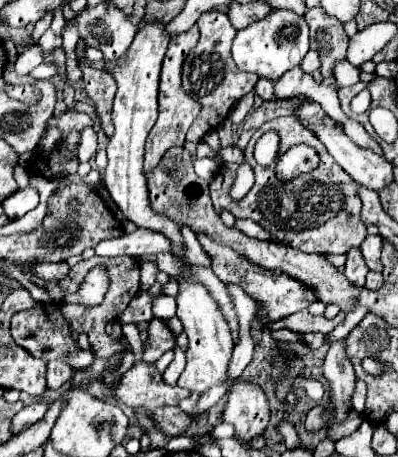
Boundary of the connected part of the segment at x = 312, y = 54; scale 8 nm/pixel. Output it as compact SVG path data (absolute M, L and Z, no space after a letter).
M308 51L300 67L302 67L304 71L308 71L308 73L312 73L312 71L316 71L316 69L320 67L320 57L318 57L318 53L316 53L316 51Z

